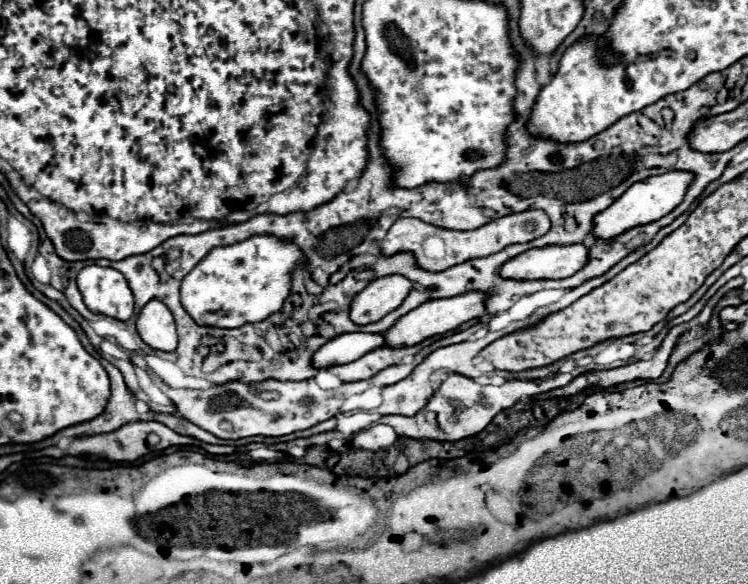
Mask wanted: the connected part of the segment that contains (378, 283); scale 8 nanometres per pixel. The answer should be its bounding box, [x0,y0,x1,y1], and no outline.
[349,276,411,326]

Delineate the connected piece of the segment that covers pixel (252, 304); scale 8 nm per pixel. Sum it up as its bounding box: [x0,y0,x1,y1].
[181,236,305,328]

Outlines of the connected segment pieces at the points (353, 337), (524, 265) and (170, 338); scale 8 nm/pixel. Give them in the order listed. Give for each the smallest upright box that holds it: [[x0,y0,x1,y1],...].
[[311,334,383,368],[499,246,587,280],[135,300,177,352]]

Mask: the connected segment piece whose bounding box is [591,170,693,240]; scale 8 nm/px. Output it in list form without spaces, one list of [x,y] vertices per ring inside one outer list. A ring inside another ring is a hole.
[[[667,172],[661,176],[649,176],[641,182],[635,182],[619,200],[615,200],[615,204],[611,204],[611,208],[605,208],[603,212],[599,212],[599,216],[595,216],[593,220],[593,228],[591,228],[591,236],[595,240],[611,240],[639,224],[649,224],[655,222],[659,218],[663,218],[665,214],[669,214],[677,204],[681,204],[687,186],[691,184],[693,174],[689,172]]]

